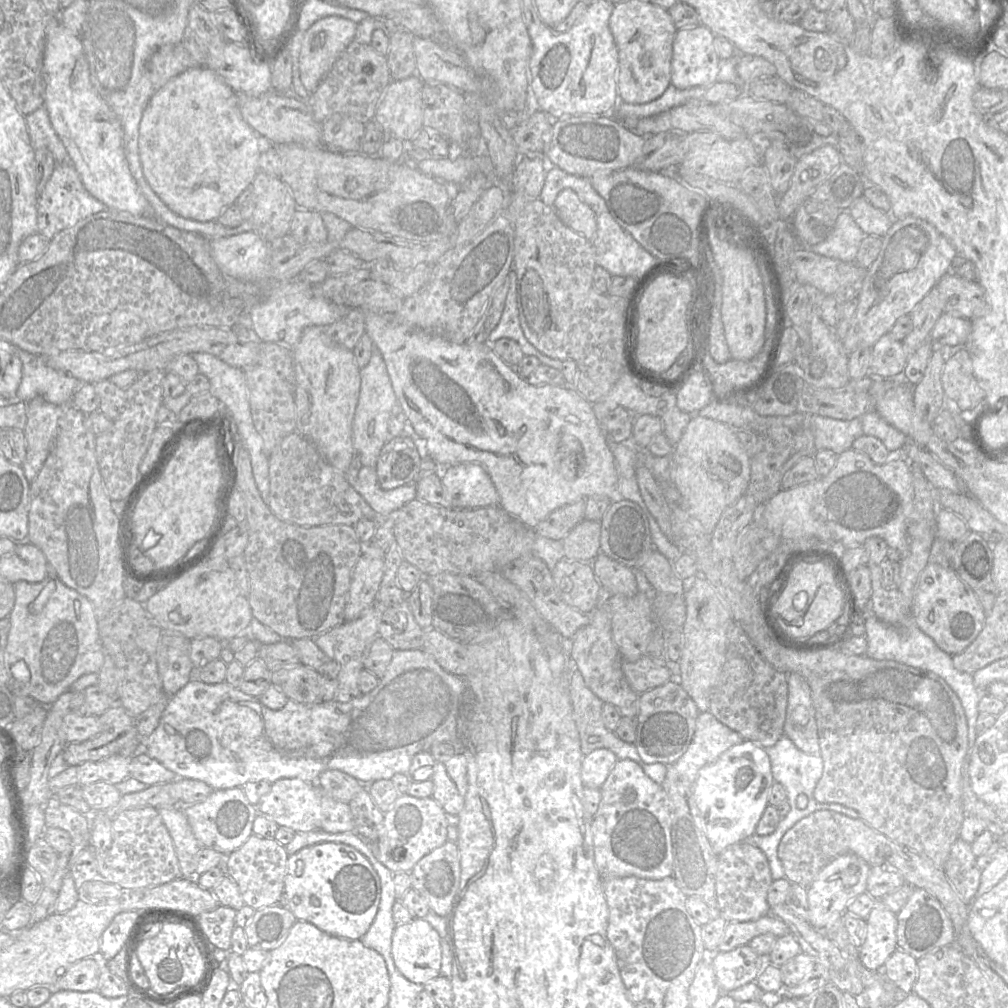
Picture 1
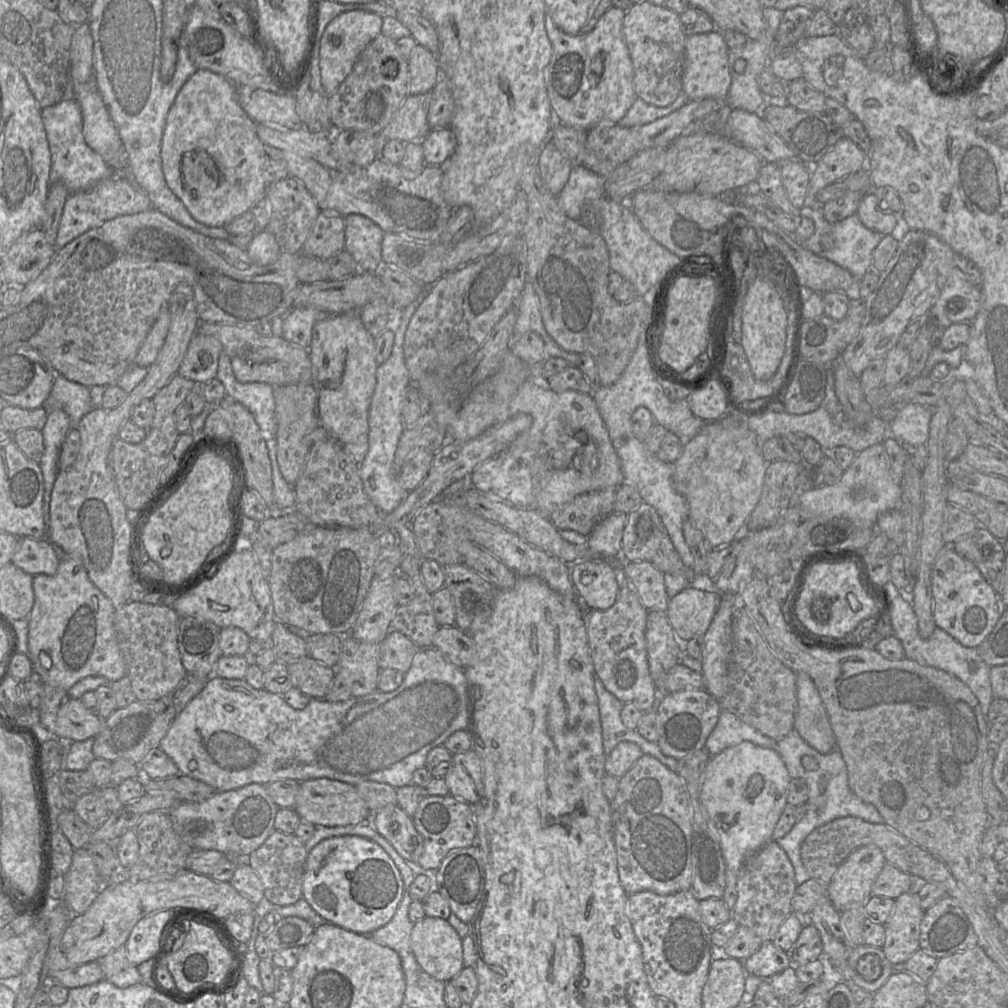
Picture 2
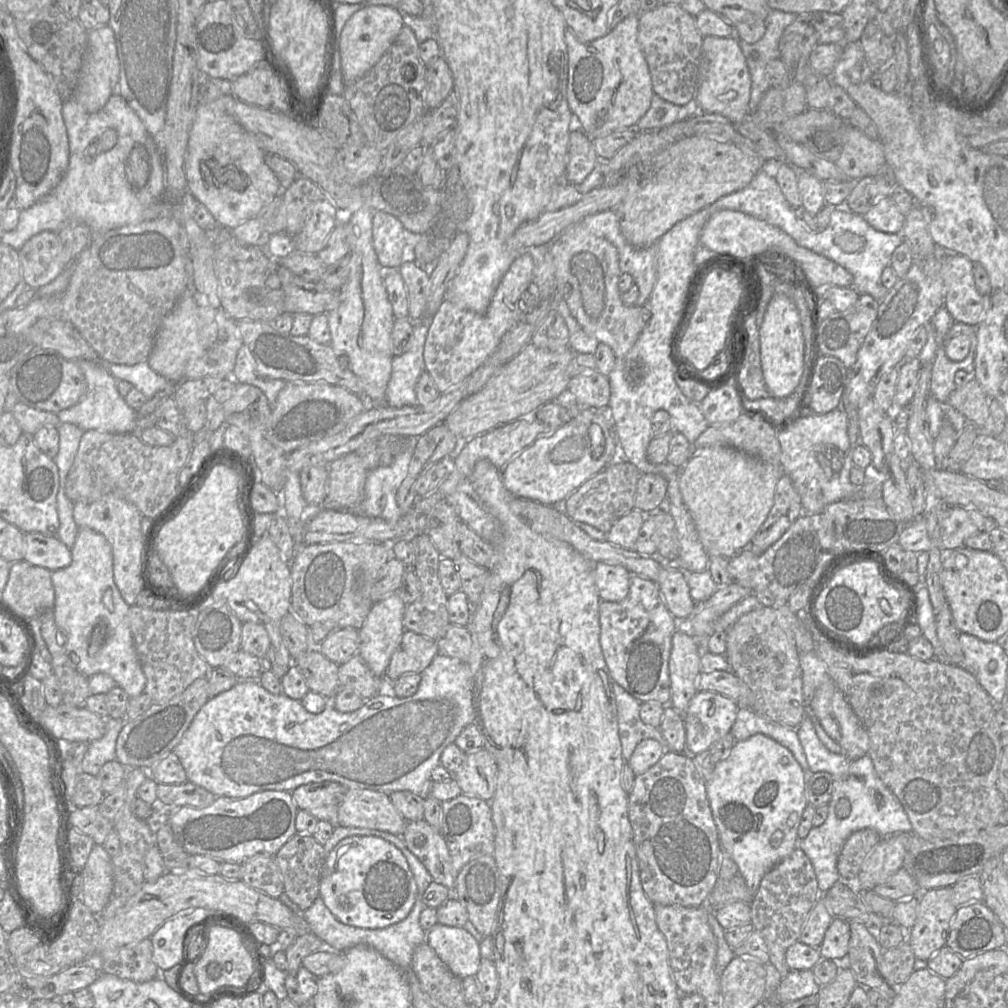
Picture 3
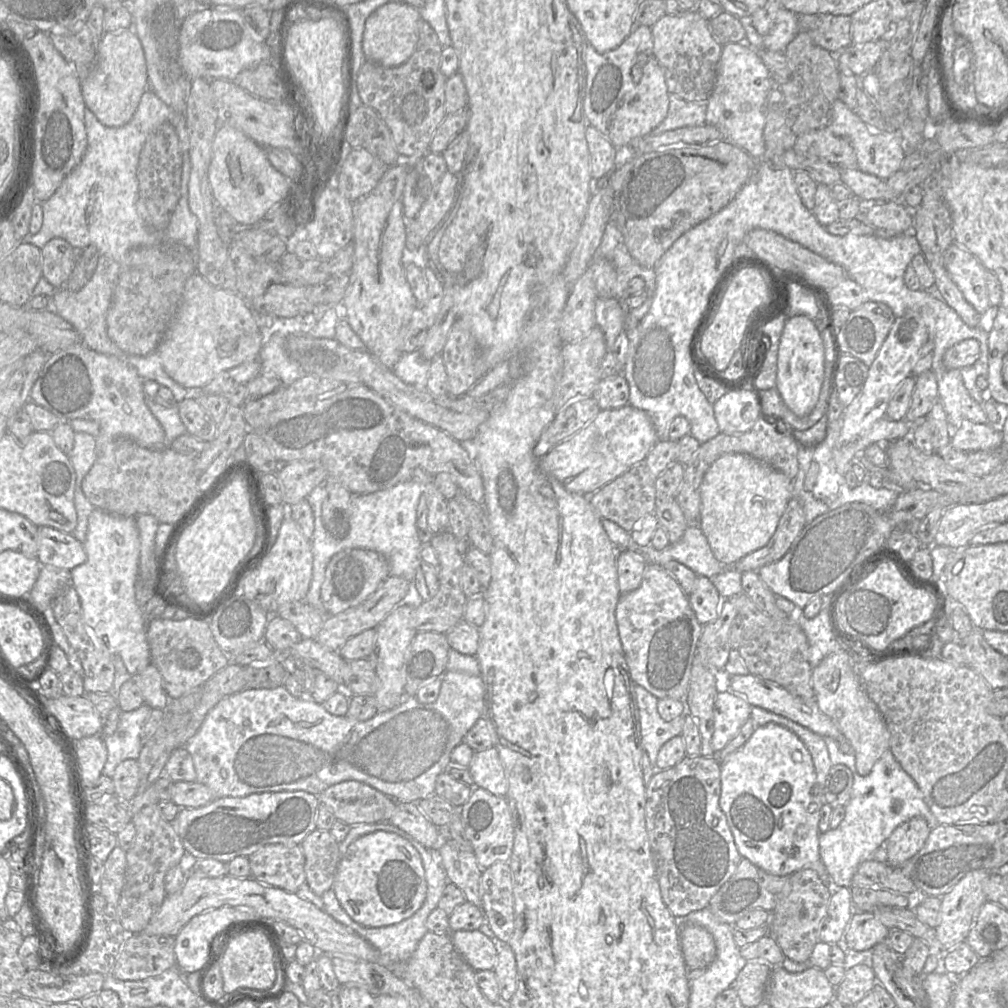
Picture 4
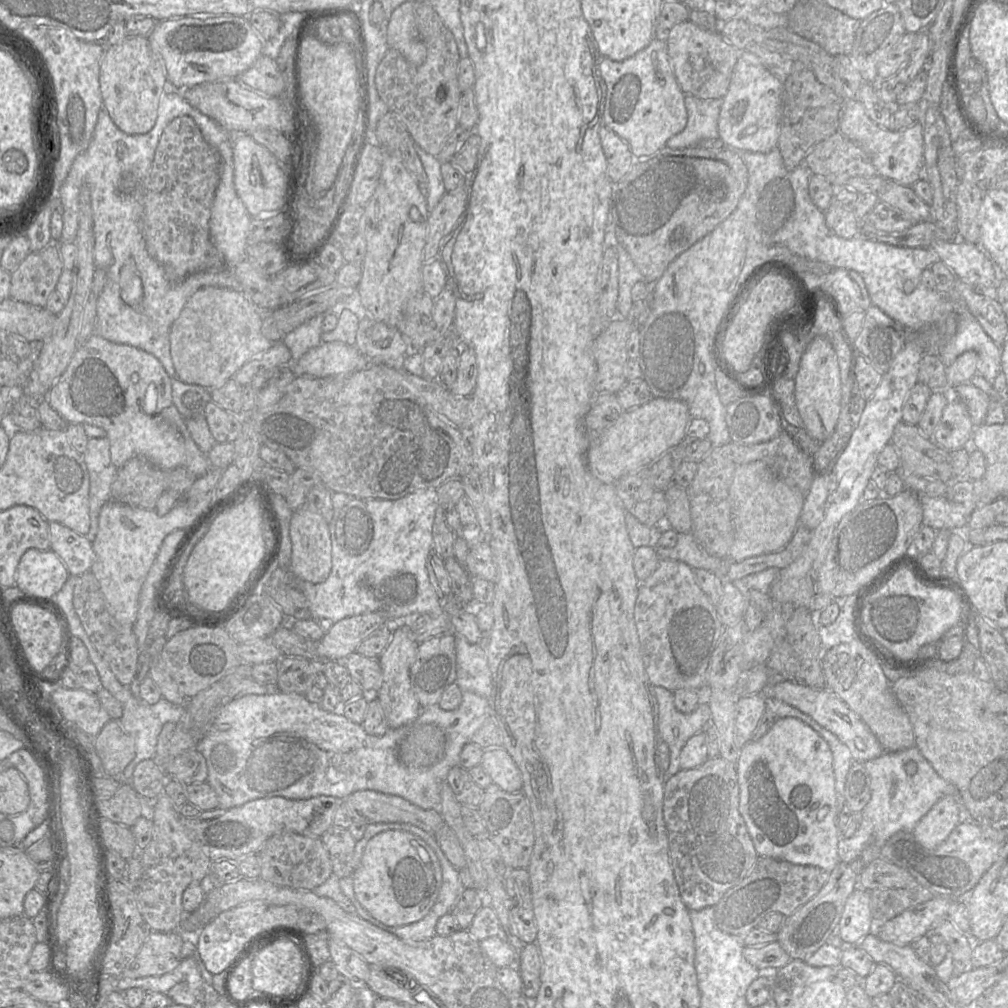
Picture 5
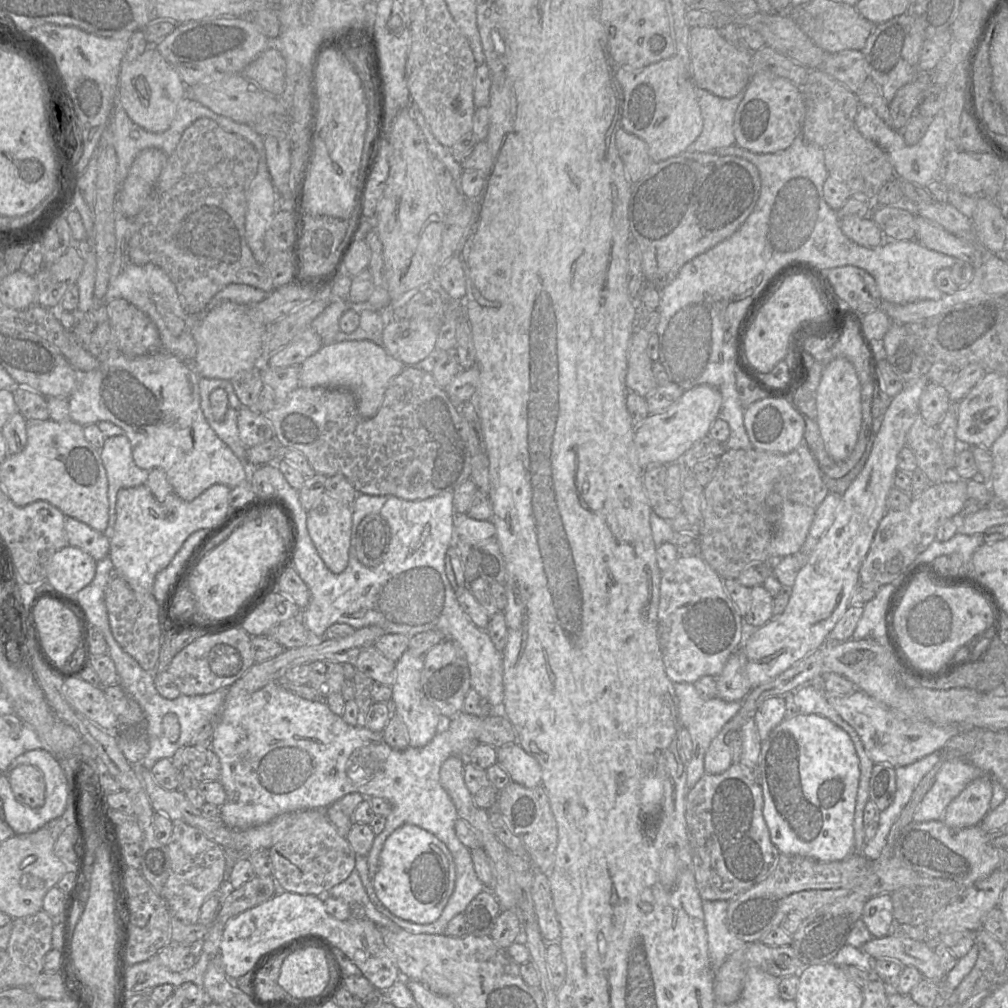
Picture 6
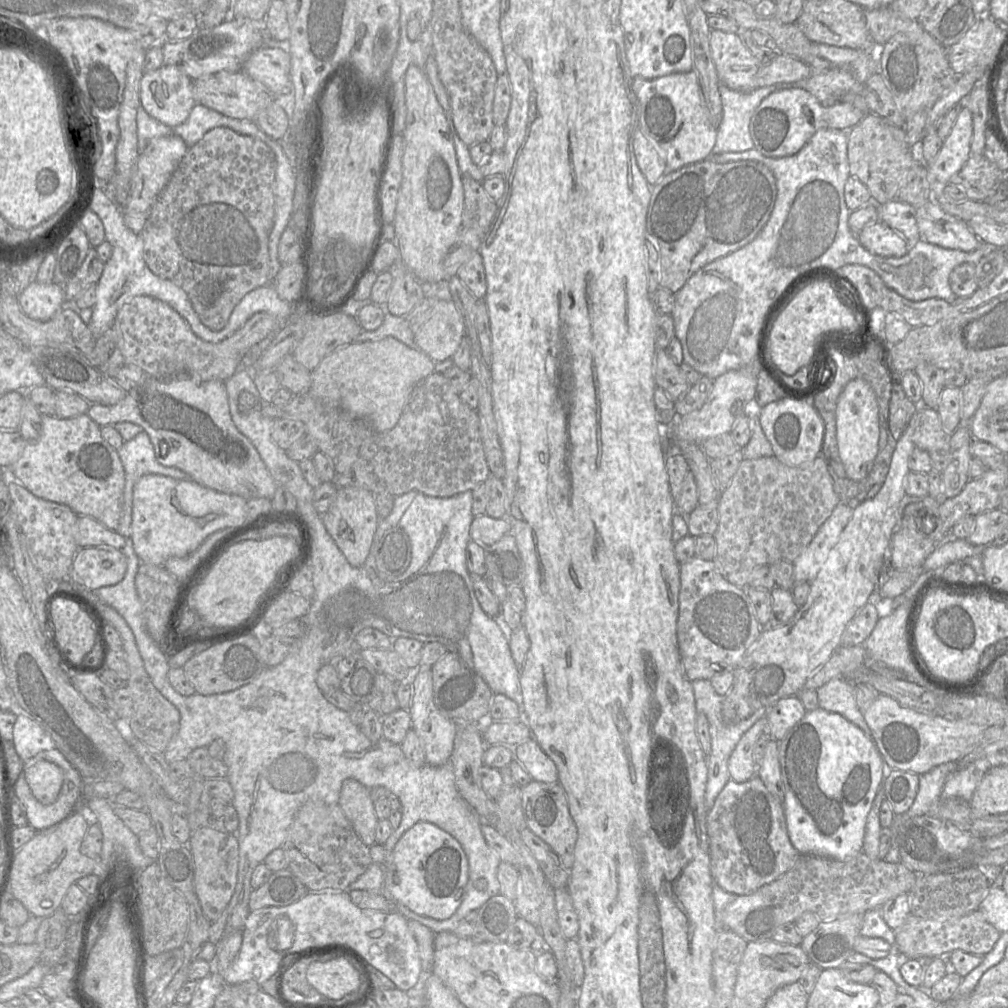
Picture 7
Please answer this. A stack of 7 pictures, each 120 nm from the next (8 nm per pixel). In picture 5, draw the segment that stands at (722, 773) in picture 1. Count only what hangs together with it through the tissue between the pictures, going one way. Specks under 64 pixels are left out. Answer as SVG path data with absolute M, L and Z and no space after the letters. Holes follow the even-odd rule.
M794 717L777 719L769 731L757 741L752 741L742 747L740 757L735 764L739 784L739 810L745 821L748 833L753 841L756 852L760 857L770 857L796 865L819 867L832 872L840 863L838 843L842 838L838 826L839 813L838 793L833 768L833 754L827 741L811 726Z

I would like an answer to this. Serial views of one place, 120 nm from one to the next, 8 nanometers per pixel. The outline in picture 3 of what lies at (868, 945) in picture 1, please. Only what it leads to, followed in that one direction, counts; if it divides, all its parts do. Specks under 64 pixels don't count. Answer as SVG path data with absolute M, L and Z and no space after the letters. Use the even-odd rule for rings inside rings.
M951 886L932 889L926 892L918 890L914 896L920 898L917 919L915 924L906 931L907 937L905 942L911 946L917 959L928 960L946 946L950 923L958 907L952 902Z

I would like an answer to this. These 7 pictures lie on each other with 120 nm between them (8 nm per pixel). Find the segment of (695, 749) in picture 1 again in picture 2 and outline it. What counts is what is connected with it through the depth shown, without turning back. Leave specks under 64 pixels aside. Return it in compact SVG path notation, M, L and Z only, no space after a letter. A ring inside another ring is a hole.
M722 711L714 730L709 735L704 750L711 756L742 742L778 751L778 742L741 721L734 714Z

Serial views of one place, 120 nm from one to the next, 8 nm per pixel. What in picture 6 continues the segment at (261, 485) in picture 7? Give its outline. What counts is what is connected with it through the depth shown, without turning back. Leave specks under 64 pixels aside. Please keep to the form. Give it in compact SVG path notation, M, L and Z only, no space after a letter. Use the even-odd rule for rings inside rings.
M111 349L106 351L105 354L99 355L97 358L100 361L98 368L91 371L79 371L80 374L77 387L68 397L69 419L81 424L82 426L108 421L122 428L123 435L125 435L131 443L135 464L145 470L161 469L172 486L173 492L182 500L191 501L215 484L222 484L229 488L234 488L246 479L246 462L239 458L217 435L203 413L199 385L200 380L203 377L201 377L191 366L187 365L184 360L180 360L177 356L163 350L140 356L128 356L118 349Z

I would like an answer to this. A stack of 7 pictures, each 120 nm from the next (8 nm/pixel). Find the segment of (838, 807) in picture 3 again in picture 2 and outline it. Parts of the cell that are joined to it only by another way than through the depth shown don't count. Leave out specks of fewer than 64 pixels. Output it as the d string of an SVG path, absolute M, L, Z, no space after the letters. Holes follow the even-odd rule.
M792 729L781 741L778 742L777 753L786 765L791 779L803 779L809 788L809 799L804 817L794 825L785 836L775 841L789 857L794 871L797 884L810 880L801 858L801 845L805 838L816 828L841 817L853 816L874 824L885 824L878 810L856 796L848 784L848 773L846 763L837 750L822 754L812 748L795 730ZM822 785L822 787L821 787ZM823 796L823 803L817 807L818 797Z

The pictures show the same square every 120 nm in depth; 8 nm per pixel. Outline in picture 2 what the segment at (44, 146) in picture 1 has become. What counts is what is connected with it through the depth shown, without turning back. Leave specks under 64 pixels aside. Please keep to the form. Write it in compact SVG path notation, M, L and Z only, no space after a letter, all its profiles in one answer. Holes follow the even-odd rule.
M70 75L68 81L68 95L64 96L53 106L42 109L41 116L52 157L51 184L63 183L70 192L76 192L88 189L98 181L116 177L117 172L111 168L97 152L92 150L85 141L83 135L82 111L80 105L74 98Z

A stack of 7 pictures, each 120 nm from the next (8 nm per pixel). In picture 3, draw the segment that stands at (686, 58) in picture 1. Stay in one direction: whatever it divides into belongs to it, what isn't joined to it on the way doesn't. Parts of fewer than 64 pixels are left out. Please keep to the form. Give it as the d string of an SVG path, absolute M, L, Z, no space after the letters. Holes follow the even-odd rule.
M737 37L703 38L699 62L699 84L695 101L700 111L718 113L733 123L740 123L749 114L751 77L747 59Z

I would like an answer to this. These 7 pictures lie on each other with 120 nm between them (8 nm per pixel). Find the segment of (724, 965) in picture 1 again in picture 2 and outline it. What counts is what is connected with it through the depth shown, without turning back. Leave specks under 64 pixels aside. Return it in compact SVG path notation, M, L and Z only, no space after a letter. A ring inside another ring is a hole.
M772 942L762 943L756 953L743 960L747 975L755 975L765 980L792 966L788 951Z

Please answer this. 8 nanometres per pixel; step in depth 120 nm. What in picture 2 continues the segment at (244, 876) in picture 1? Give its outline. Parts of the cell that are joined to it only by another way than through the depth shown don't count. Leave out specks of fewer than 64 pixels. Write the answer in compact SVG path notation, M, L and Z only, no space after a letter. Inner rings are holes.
M275 831L258 849L247 856L246 862L258 874L263 885L265 899L273 905L288 906L302 898L302 882L307 855L308 850L304 843L296 836Z

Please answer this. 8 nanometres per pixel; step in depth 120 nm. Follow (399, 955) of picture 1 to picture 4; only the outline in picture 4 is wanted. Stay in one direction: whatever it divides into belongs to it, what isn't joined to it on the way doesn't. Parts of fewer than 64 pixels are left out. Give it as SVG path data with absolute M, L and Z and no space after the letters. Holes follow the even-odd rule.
M479 930L450 932L455 950L475 970L493 970L498 951L491 939Z

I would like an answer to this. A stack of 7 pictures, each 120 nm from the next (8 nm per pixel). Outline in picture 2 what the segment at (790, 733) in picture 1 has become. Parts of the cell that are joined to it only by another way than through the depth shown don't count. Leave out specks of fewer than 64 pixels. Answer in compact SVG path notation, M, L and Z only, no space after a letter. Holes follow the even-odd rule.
M796 673L797 708L793 725L799 735L822 754L836 750L827 712L811 677Z

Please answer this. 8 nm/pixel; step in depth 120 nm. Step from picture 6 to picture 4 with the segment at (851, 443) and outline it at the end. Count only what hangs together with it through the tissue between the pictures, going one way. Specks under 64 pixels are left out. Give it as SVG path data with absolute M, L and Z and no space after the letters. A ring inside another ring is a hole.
M804 315L787 317L776 356L776 384L783 402L797 416L809 415L815 408L825 378L825 349L815 322Z

